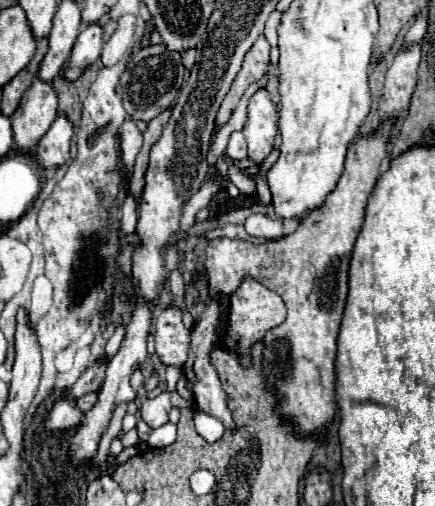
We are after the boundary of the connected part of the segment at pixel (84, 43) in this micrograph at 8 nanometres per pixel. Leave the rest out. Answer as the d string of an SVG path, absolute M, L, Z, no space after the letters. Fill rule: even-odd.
M91 23L81 29L65 69L67 79L77 79L89 65L93 65L99 59L103 47L103 33L105 29L99 23Z

